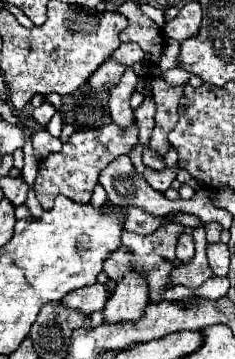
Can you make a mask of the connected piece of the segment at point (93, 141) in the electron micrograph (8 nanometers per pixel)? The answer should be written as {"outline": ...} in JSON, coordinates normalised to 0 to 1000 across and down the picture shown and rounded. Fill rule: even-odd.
{"outline":[[[451,345],[409,362],[349,362],[315,368],[306,384],[264,407],[247,429],[213,429],[170,451],[162,490],[145,501],[145,540],[179,574],[179,585],[213,585],[230,568],[230,552],[247,540],[289,546],[315,563],[374,568],[391,552],[391,529],[417,507],[426,474],[451,468],[485,440],[511,429],[553,429],[553,418],[587,401],[587,351],[511,357],[502,345]]]}

